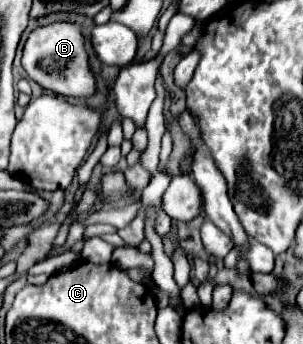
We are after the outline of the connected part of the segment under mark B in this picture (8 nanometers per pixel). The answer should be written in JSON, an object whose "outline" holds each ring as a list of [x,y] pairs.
{"outline":[[[51,22],[47,26],[35,28],[25,42],[21,64],[31,80],[59,96],[89,98],[97,92],[97,80],[85,50],[85,36],[81,26],[75,22]]]}

